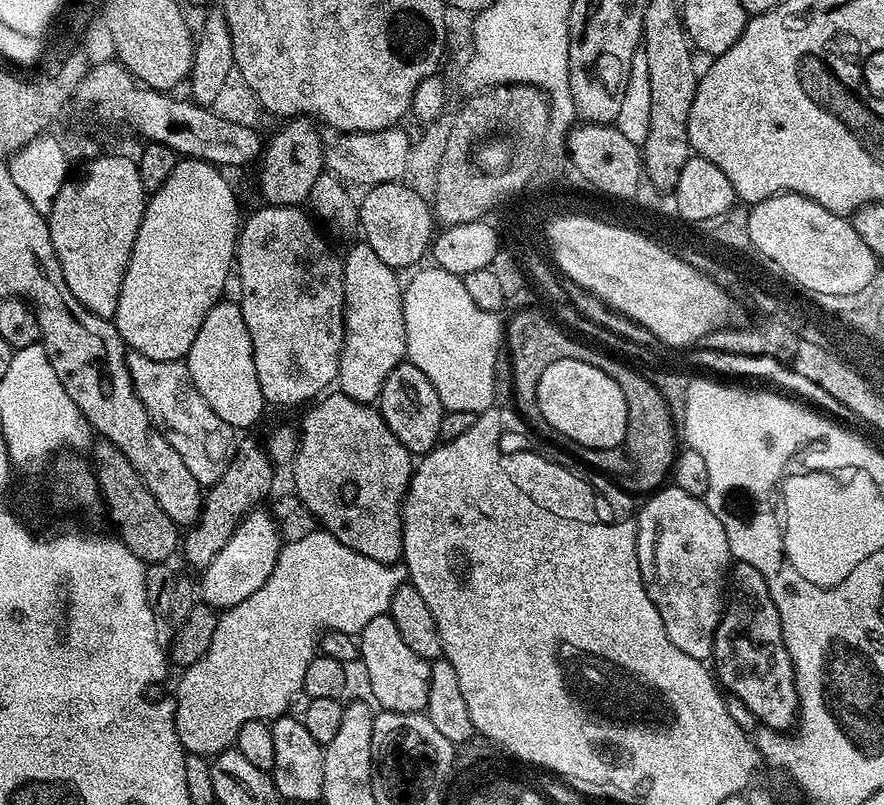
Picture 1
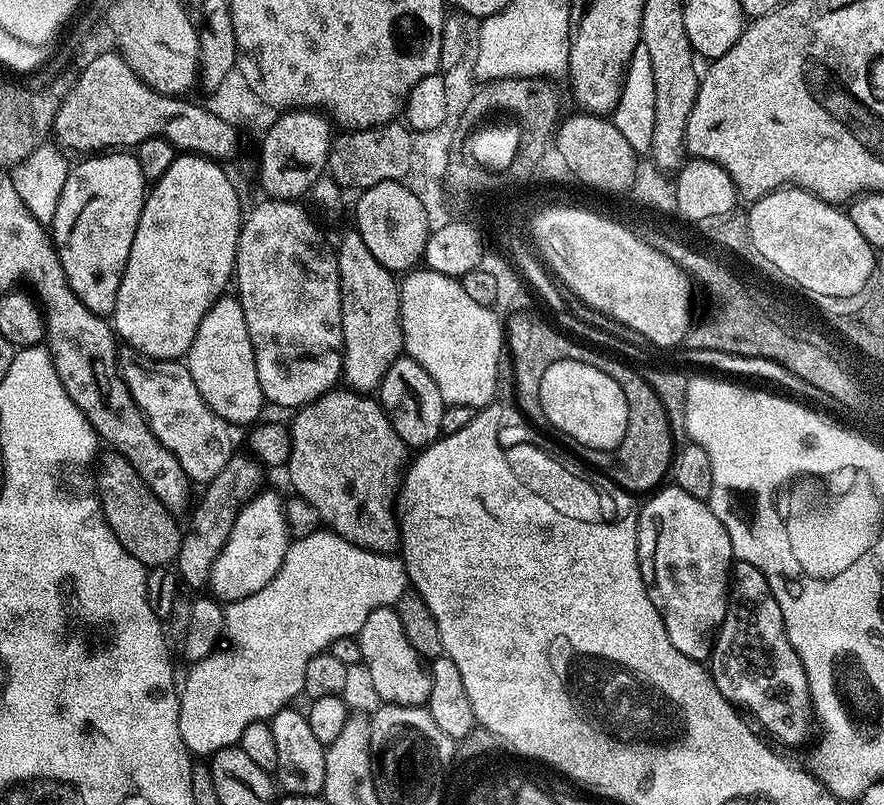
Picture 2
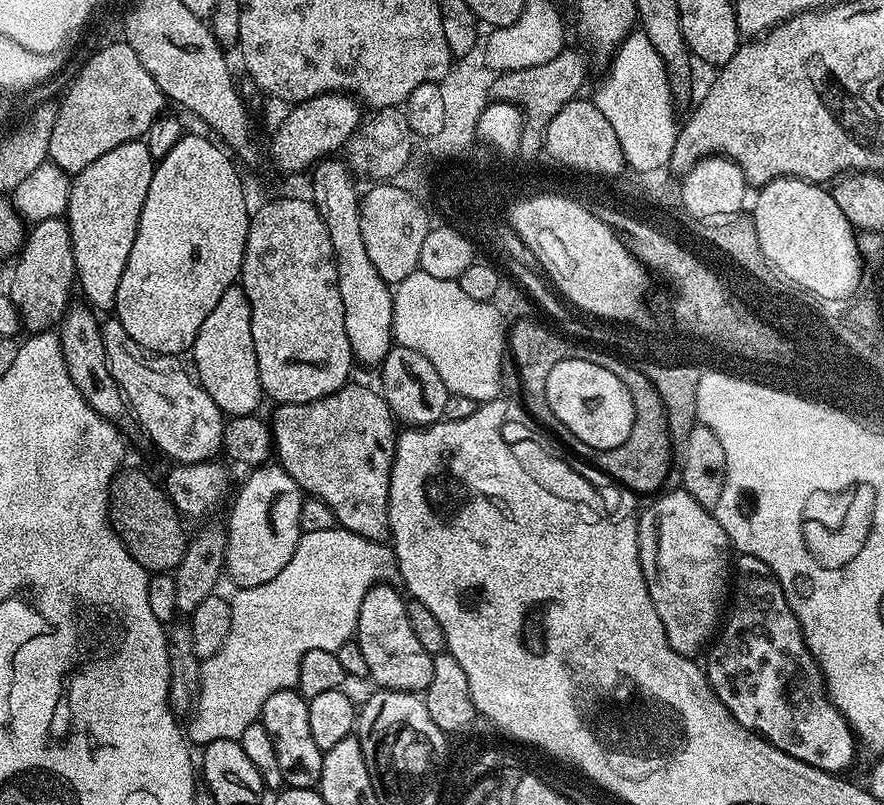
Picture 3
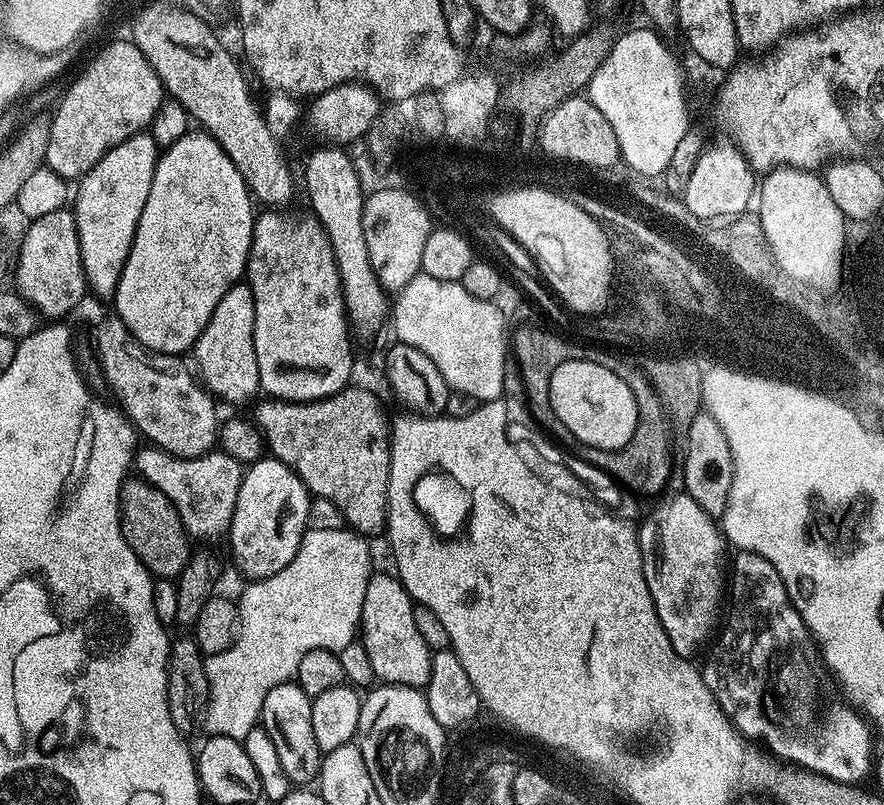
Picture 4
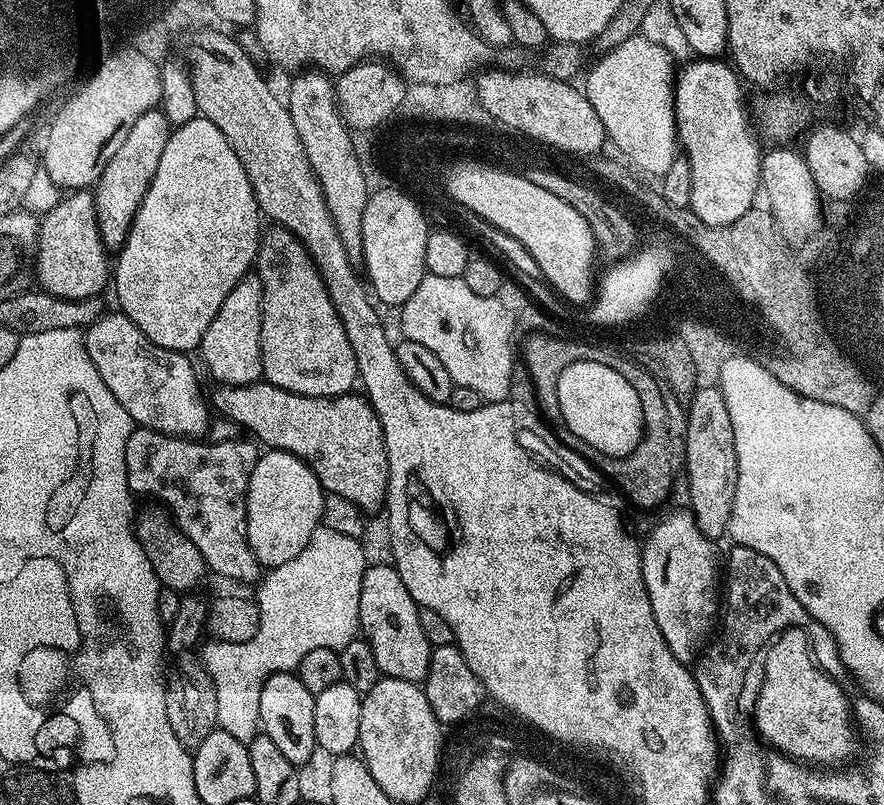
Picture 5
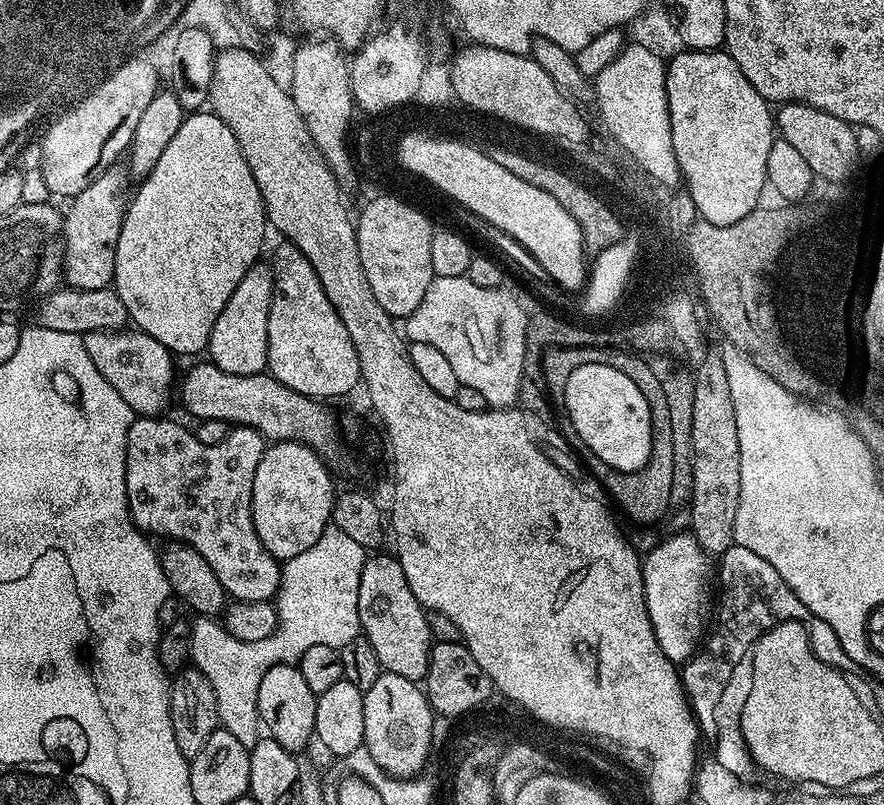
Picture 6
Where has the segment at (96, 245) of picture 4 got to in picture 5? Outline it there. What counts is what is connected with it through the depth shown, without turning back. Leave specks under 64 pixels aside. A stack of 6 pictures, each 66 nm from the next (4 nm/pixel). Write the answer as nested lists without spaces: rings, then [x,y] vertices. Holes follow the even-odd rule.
[[[159,107],[151,108],[126,134],[126,142],[118,146],[114,158],[104,168],[104,173],[94,185],[96,198],[96,223],[100,226],[100,237],[105,248],[119,250],[128,236],[128,227],[136,217],[140,203],[146,198],[154,174],[158,174],[158,162],[162,162],[162,150],[170,135],[166,114]]]

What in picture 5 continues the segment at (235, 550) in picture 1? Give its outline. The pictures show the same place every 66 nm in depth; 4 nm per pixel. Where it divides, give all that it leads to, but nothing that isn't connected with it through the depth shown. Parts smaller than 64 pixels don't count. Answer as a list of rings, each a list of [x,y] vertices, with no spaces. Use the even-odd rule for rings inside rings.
[[[268,450],[257,459],[248,483],[246,534],[250,550],[261,566],[271,570],[282,566],[282,562],[290,562],[290,558],[298,558],[298,554],[302,554],[302,550],[312,541],[316,529],[321,527],[325,495],[324,488],[311,466],[294,454]]]

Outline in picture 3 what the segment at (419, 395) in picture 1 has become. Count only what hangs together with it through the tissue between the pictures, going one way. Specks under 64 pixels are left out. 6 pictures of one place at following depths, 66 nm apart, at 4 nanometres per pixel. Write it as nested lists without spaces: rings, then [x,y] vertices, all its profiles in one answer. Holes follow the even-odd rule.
[[[393,346],[379,365],[379,391],[392,411],[393,417],[408,428],[428,428],[444,419],[446,398],[450,394],[447,386],[438,378],[438,370],[430,366],[430,358],[422,358],[418,350]]]

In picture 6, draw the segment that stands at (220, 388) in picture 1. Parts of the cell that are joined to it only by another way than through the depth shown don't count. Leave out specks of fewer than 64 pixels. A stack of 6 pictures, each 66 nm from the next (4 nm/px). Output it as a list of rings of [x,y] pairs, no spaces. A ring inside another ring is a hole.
[[[257,262],[250,270],[246,270],[246,278],[238,282],[234,294],[230,294],[230,302],[218,314],[218,322],[214,322],[214,330],[210,330],[210,342],[206,349],[211,363],[217,364],[226,374],[258,374],[268,366],[268,323],[270,322],[270,302],[274,294],[272,270],[267,263]]]

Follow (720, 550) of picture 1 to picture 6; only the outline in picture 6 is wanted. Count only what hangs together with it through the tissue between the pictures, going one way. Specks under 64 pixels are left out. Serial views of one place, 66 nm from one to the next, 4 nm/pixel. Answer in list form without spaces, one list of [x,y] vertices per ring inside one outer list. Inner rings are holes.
[[[687,531],[677,536],[668,536],[652,553],[642,560],[644,569],[644,601],[650,614],[650,622],[654,626],[654,634],[658,638],[658,646],[662,646],[662,654],[670,658],[673,664],[680,666],[691,656],[696,655],[705,639],[704,627],[708,624],[708,615],[714,612],[714,572],[708,569],[710,557],[698,546],[698,542]]]

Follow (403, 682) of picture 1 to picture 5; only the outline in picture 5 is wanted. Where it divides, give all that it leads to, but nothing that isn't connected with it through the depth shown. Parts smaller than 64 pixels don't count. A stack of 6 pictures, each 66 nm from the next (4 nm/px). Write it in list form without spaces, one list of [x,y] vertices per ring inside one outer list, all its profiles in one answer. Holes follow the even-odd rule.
[[[369,563],[365,567],[360,591],[360,632],[372,645],[377,666],[384,676],[423,685],[430,670],[433,647],[422,631],[420,610],[391,563]]]

